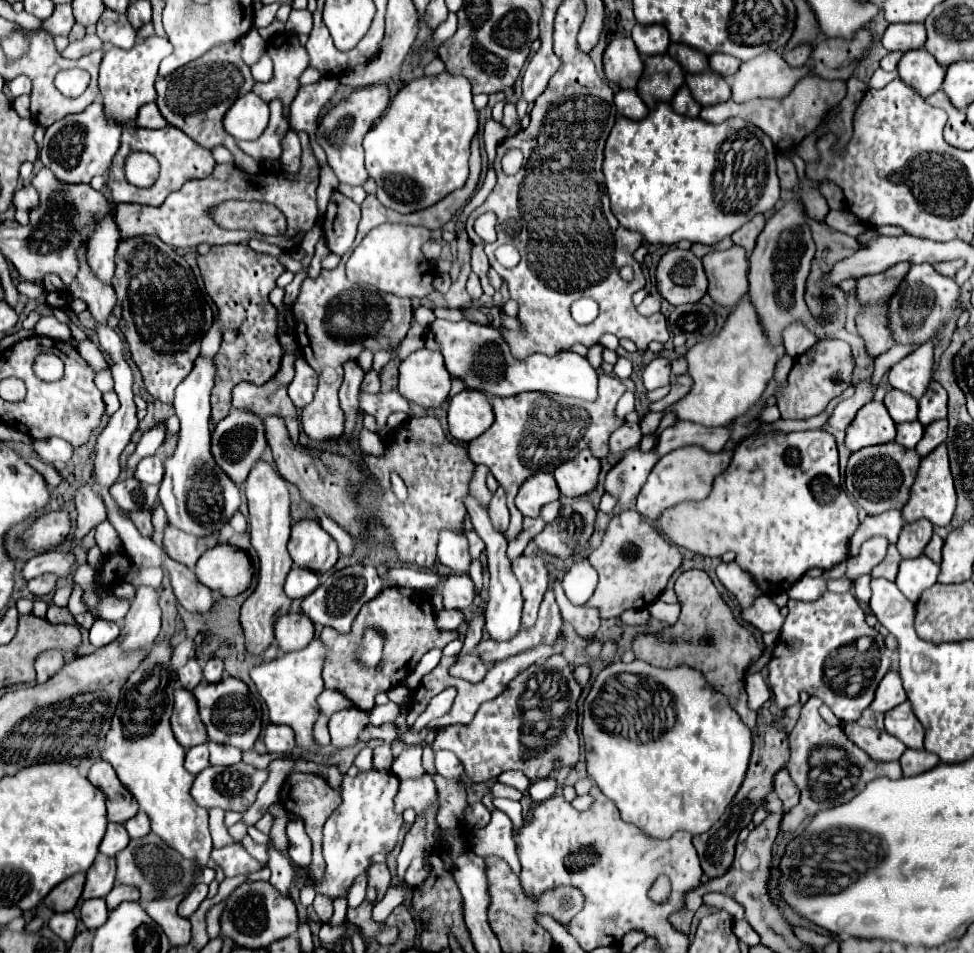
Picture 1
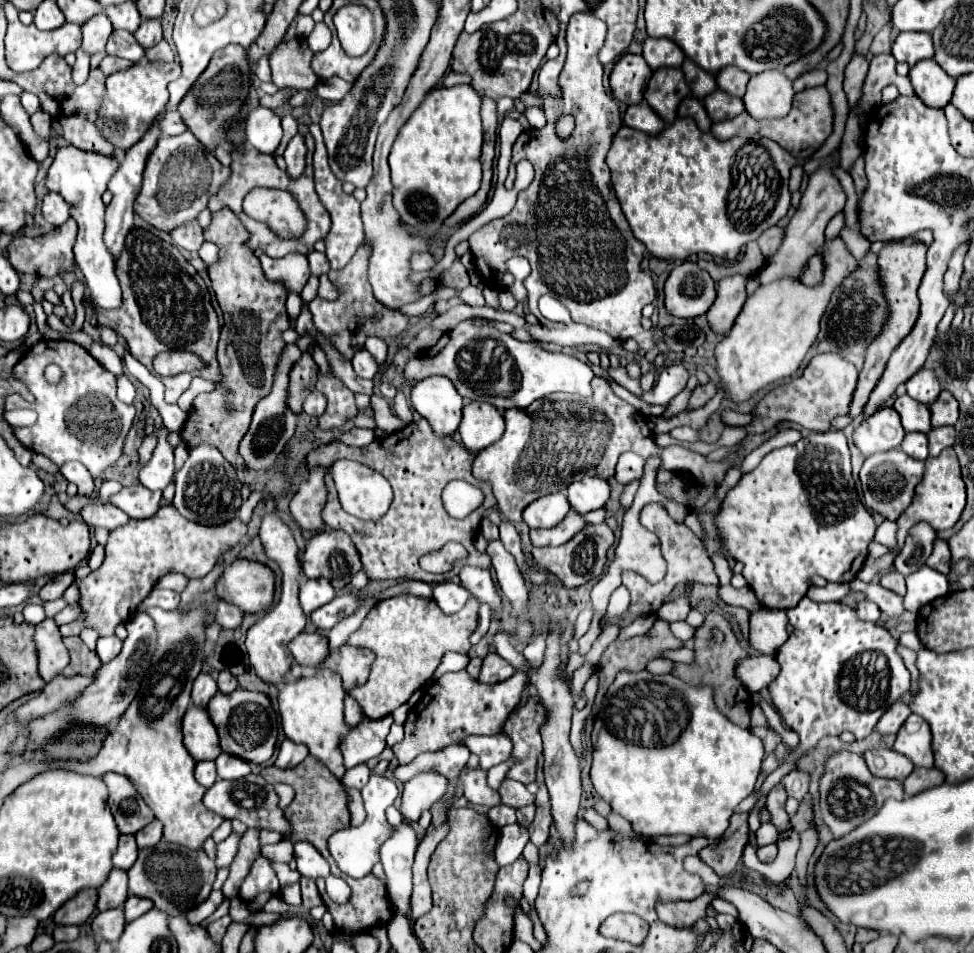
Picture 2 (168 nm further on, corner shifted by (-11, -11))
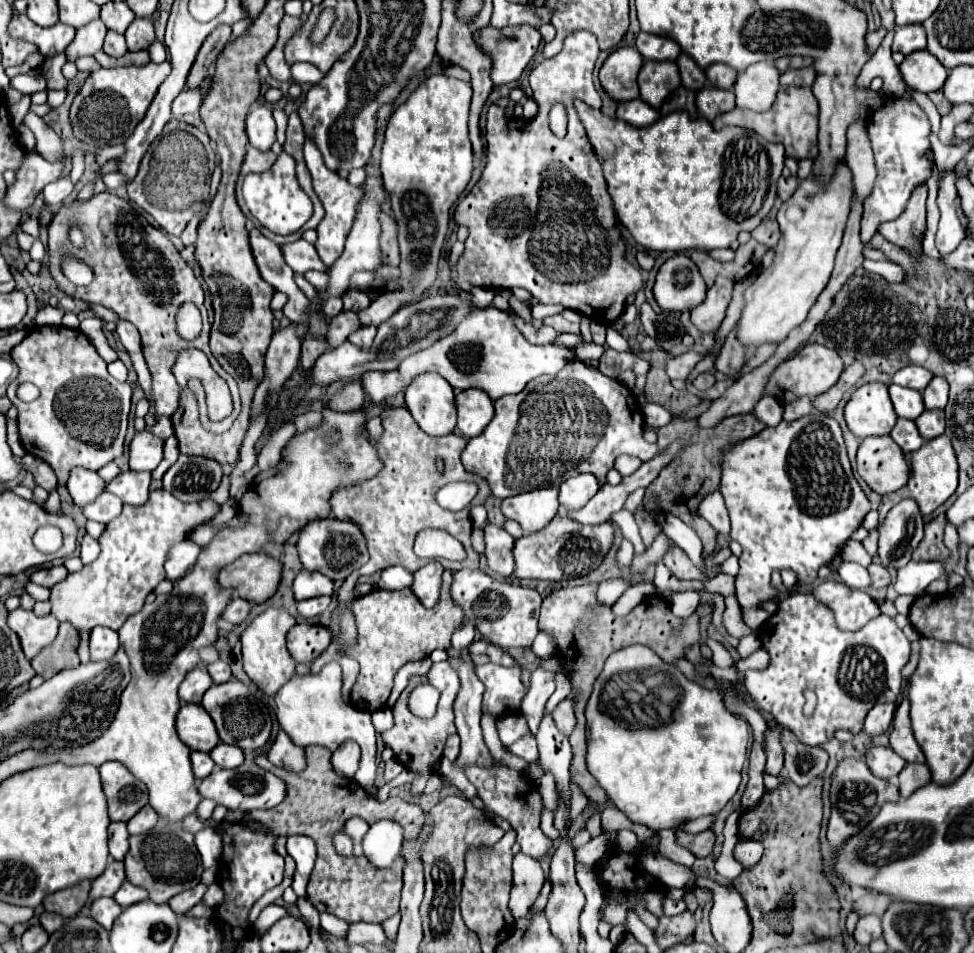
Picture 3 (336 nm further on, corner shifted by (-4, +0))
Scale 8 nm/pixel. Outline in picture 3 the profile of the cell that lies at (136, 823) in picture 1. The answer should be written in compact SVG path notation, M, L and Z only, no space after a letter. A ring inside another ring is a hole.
M146 805L146 809L142 809L142 813L136 813L136 817L132 817L128 821L128 833L130 835L140 835L140 833L148 833L158 821L158 813Z

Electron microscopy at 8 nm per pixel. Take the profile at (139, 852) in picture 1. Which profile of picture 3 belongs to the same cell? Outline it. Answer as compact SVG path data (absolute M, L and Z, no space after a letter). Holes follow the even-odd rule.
M160 823L144 835L130 837L130 851L124 859L124 865L126 879L132 885L144 887L154 903L168 903L170 897L186 889L194 889L194 885L200 883L200 875L204 871L200 853L194 845L194 835L172 823Z

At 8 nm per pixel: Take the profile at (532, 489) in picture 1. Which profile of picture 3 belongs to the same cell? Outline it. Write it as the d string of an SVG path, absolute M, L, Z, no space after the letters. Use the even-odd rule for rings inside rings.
M544 487L502 501L502 513L522 525L524 533L544 529L558 513L558 489Z

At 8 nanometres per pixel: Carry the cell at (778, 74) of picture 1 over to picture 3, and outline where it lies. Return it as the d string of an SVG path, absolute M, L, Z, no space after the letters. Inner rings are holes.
M768 61L754 63L746 71L740 71L734 85L736 107L750 111L768 111L778 93L778 77L780 71L774 67L774 63Z

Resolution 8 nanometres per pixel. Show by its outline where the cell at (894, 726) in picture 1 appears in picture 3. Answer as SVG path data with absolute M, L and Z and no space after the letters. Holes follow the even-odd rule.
M908 699L898 705L894 713L894 723L892 723L892 733L890 733L890 747L904 757L908 763L924 763L924 753L914 737L912 723L910 723L910 707Z

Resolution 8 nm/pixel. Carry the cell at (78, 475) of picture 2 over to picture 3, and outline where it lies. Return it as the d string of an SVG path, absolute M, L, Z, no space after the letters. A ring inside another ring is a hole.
M82 467L72 469L68 483L66 483L66 487L68 487L68 491L78 507L94 501L104 491L104 485L106 483L98 477L98 473L82 469Z

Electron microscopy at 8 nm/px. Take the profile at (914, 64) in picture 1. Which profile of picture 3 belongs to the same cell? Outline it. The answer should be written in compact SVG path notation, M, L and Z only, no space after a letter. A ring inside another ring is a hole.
M926 49L906 55L906 59L900 63L900 71L906 85L920 93L932 93L942 89L948 77L944 65Z

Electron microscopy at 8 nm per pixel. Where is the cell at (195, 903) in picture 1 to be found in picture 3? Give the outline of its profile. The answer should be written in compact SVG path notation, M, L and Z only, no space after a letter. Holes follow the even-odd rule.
M200 883L200 885L196 885L194 889L190 889L186 893L178 893L178 897L172 897L168 903L174 909L174 913L188 913L194 905L198 905L202 901L206 891L208 891L208 885Z

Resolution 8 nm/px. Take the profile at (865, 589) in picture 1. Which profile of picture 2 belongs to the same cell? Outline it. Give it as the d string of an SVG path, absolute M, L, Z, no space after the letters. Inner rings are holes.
M869 600L857 602L855 612L857 612L857 618L863 620L863 622L877 622L879 616L881 616L881 610L877 608L877 604L873 604L873 602L869 602Z

